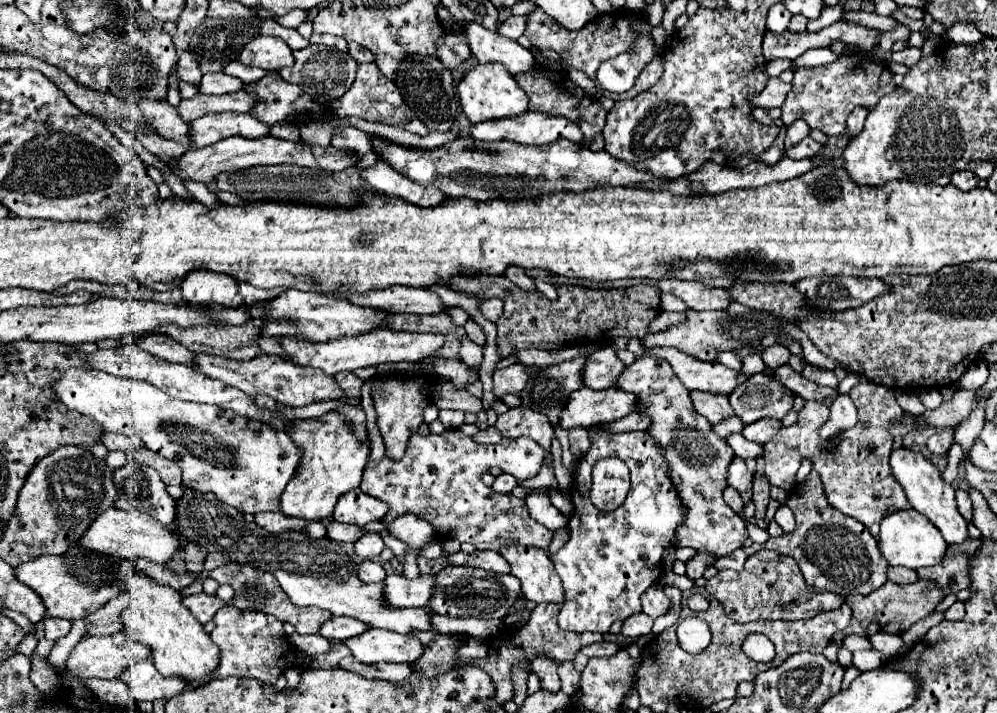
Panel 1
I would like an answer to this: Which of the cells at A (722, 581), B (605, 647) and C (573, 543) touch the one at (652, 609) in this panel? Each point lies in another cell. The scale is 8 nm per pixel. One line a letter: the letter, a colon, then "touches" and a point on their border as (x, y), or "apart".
A: apart
B: apart
C: touches (643, 593)

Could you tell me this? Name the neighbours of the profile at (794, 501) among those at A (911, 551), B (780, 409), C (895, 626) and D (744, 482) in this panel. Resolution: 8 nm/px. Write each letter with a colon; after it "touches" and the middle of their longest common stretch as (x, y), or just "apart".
A: touches (881, 553)
B: apart
C: touches (869, 593)
D: apart

